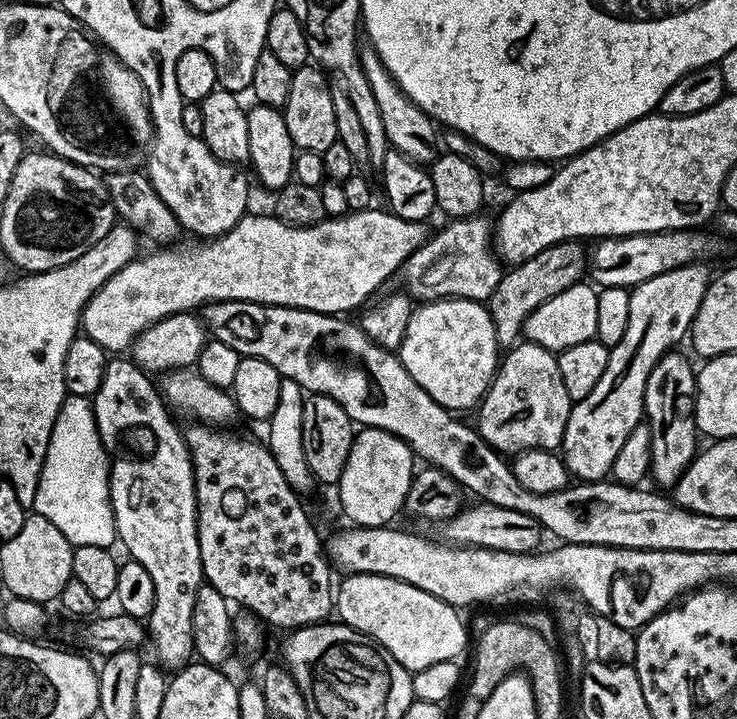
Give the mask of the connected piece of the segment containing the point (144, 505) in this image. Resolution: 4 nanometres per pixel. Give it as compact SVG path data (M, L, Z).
M124 358L109 359L102 386L98 386L96 395L91 397L92 413L104 449L110 457L108 485L116 535L119 543L124 543L127 555L146 566L154 582L154 610L147 618L146 628L150 633L150 644L156 647L155 659L165 669L179 670L194 656L190 618L194 615L194 594L198 594L201 584L205 583L202 554L198 546L198 510L192 455L188 453L181 429L176 429L172 421L173 413L160 395L153 377L139 368L135 360L120 359Z

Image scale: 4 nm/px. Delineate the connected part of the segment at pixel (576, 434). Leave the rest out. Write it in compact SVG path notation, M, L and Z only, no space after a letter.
M687 264L678 270L666 270L666 274L658 274L658 278L650 278L646 282L637 284L631 289L630 323L626 326L626 334L622 334L622 342L618 342L608 354L606 370L602 379L586 398L575 401L570 410L570 418L566 422L564 442L562 445L562 459L569 473L580 482L600 482L611 473L614 458L618 458L618 450L622 450L622 442L634 430L634 426L642 423L644 416L644 391L646 382L650 378L650 370L654 370L663 356L677 347L680 339L689 335L692 319L698 314L698 306L708 289L710 279L709 265Z

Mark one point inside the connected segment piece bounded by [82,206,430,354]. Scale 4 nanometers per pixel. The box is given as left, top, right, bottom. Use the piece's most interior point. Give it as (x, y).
(333, 266)

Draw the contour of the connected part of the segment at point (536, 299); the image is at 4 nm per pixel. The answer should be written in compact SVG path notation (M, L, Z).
M565 242L555 244L521 264L513 264L505 271L503 278L494 289L491 300L486 307L494 322L496 343L500 346L512 346L521 339L526 318L542 302L554 298L554 294L562 294L570 286L581 283L586 276L586 248L583 243Z

